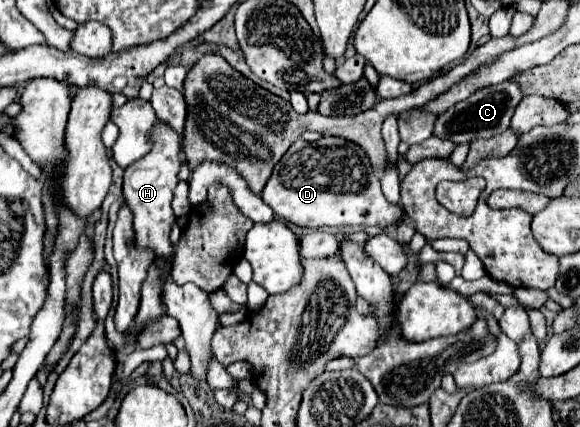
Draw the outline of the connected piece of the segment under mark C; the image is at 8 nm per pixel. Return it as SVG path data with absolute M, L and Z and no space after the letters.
M507 79L499 85L489 85L489 87L483 87L481 91L475 91L469 99L453 105L445 115L441 115L437 121L435 121L435 129L433 129L433 135L439 137L439 139L449 139L451 143L465 143L465 141L473 141L473 139L487 139L487 137L493 137L493 135L499 135L505 131L505 127L509 127L509 121L513 117L513 111L515 107L519 105L519 101L523 99L525 95L521 93L521 87L517 81L513 79Z

